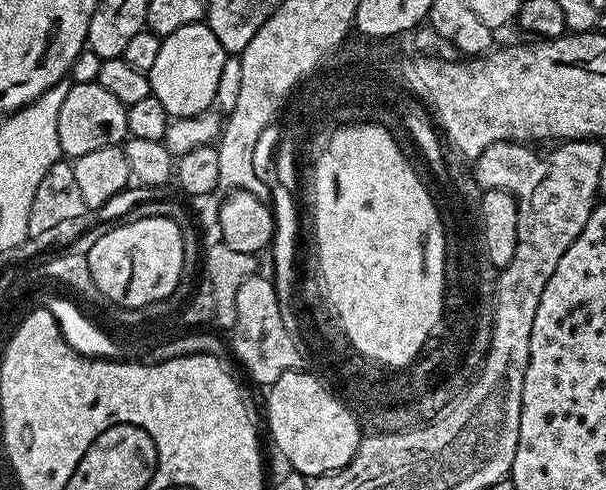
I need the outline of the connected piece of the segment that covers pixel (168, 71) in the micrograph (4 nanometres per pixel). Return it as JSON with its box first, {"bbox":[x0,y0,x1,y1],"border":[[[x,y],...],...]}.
{"bbox":[148,24,228,118],"border":[[[209,24],[185,25],[161,38],[159,55],[152,64],[148,76],[153,97],[164,103],[164,111],[171,118],[199,117],[214,105],[216,87],[220,83],[220,71],[228,54],[216,39]]]}

